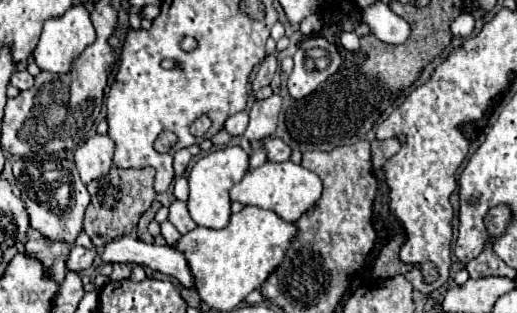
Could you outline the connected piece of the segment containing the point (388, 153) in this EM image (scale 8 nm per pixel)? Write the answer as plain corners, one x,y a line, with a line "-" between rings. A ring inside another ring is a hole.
394,137
387,140
373,140
371,142
372,166
377,171
383,167
387,159
395,155
401,148
399,140

